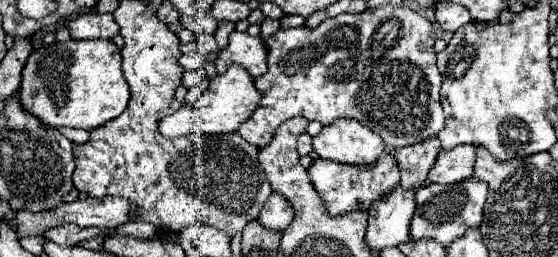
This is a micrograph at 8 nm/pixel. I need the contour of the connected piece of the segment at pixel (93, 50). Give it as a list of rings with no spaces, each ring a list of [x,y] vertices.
[[[69,39],[63,43],[63,49],[59,41],[53,45],[43,45],[29,55],[17,95],[19,95],[21,107],[49,127],[79,127],[87,131],[97,129],[107,121],[119,117],[129,103],[129,85],[121,71],[121,51],[113,41]]]

